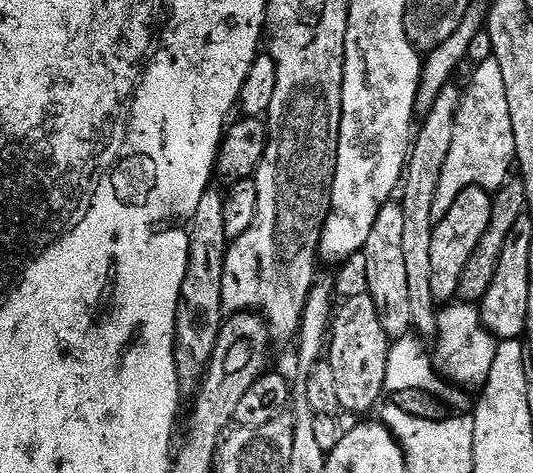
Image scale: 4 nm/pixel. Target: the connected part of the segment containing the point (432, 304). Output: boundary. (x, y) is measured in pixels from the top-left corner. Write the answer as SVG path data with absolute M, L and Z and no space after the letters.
M456 85L440 89L436 105L432 105L432 109L421 120L422 128L420 123L413 136L404 182L400 187L400 202L404 209L404 266L408 272L408 298L412 308L413 330L426 341L433 340L438 334L440 310L440 304L432 297L432 233L436 222L432 213L432 197L436 195L442 166L452 145L454 122L458 116L458 107L462 103L462 93L463 88Z

